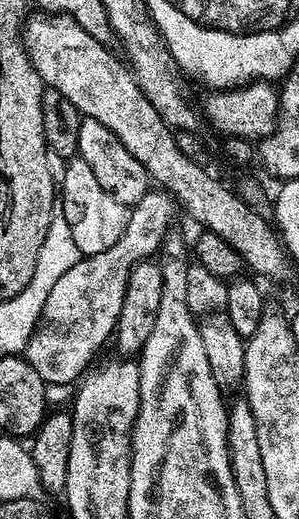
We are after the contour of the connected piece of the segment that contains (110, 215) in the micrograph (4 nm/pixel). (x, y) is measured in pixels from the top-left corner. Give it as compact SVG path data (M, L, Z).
M75 156L65 166L66 171L60 174L60 212L64 220L68 220L68 228L72 228L72 240L76 240L76 248L84 256L112 248L112 244L126 234L130 215L128 207L100 188L92 168L88 168L82 158Z

